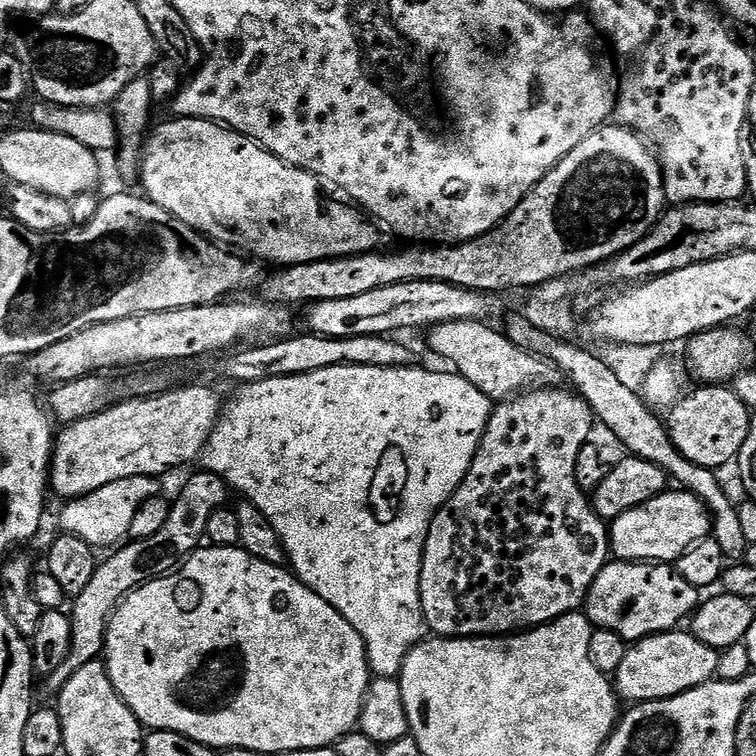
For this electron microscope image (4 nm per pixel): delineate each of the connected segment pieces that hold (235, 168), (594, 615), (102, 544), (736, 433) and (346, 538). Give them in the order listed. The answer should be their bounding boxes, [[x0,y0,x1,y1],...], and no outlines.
[[139,118,381,266],[582,560,701,642],[59,476,161,549],[666,386,750,470],[202,366,494,677]]

